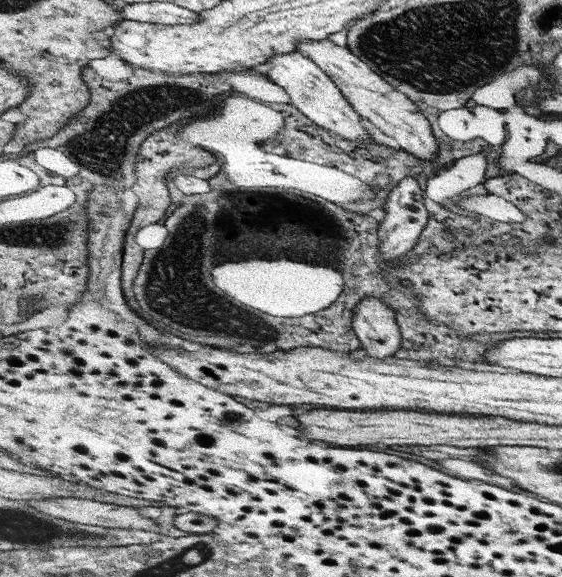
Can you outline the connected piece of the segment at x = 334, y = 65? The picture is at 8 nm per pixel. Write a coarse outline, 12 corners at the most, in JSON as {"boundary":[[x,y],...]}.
{"boundary":[[346,46],[296,49],[334,81],[358,115],[418,159],[437,139],[414,101]]}

